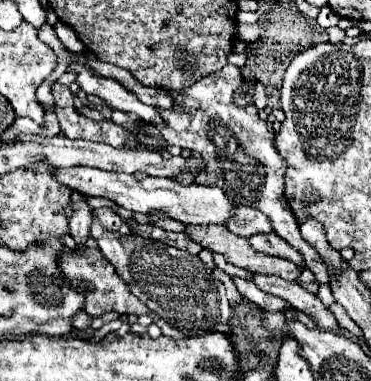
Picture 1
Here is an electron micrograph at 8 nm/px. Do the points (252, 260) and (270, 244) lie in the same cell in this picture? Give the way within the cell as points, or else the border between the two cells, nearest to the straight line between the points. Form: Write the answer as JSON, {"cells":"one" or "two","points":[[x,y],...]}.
{"cells":"two","points":[[249,238],[250,245],[256,251],[266,255],[273,255],[277,258],[287,259],[289,262],[295,263],[295,266],[301,270]]}

